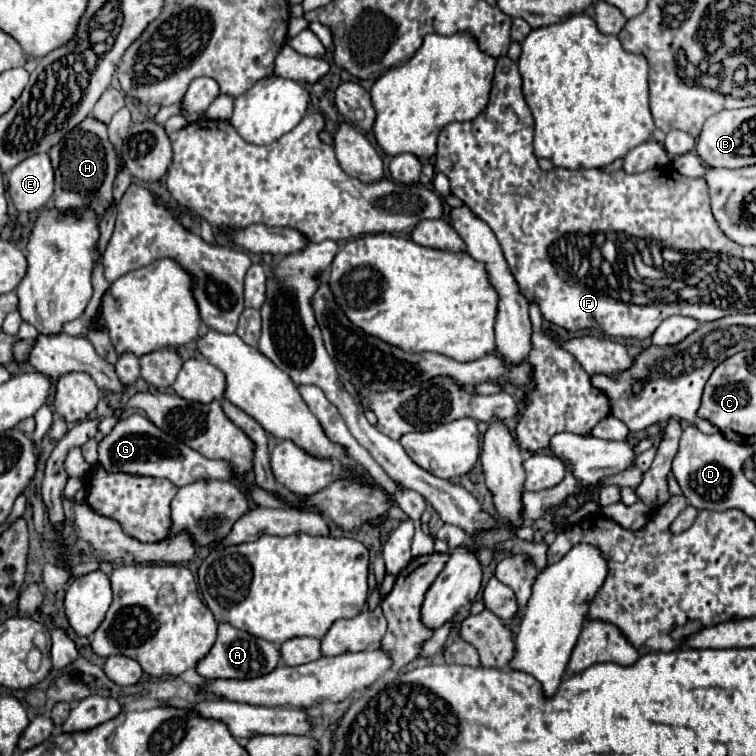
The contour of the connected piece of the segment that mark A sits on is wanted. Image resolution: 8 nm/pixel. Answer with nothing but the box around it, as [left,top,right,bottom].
[197,623,281,681]

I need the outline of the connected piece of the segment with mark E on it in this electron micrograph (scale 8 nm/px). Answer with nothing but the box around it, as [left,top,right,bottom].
[7,153,53,211]

